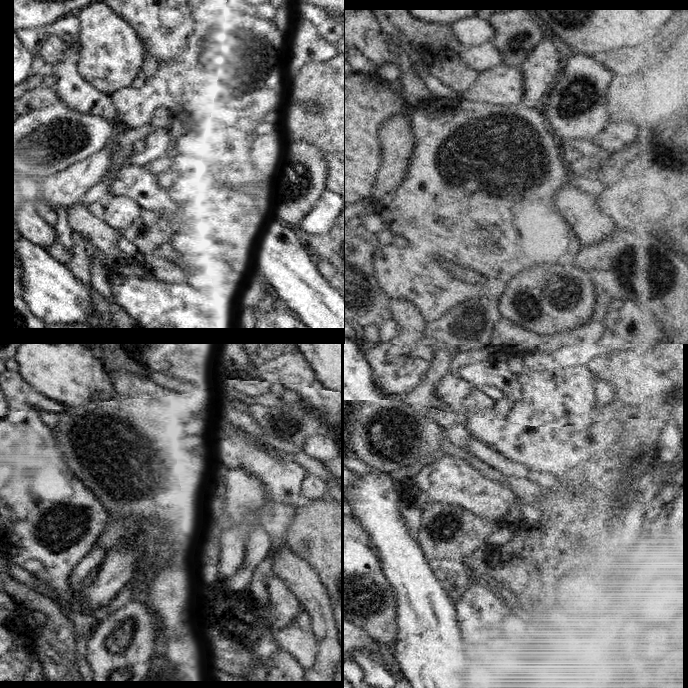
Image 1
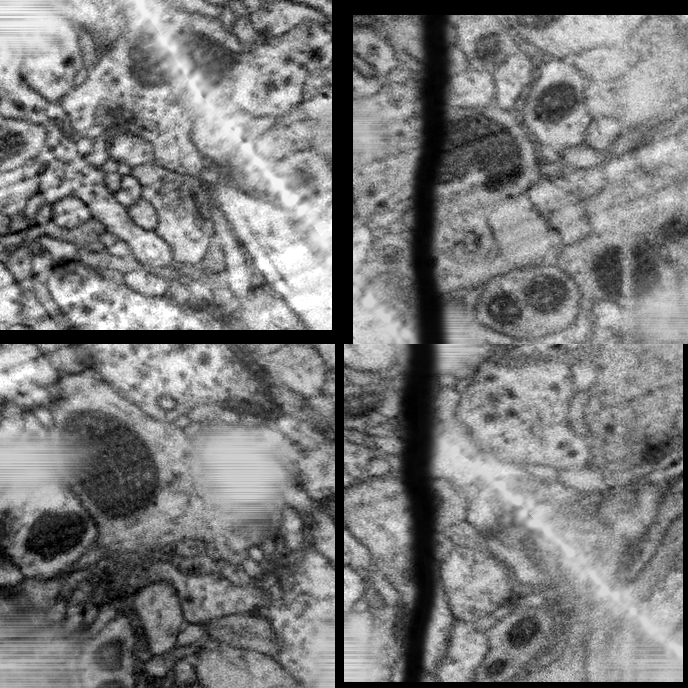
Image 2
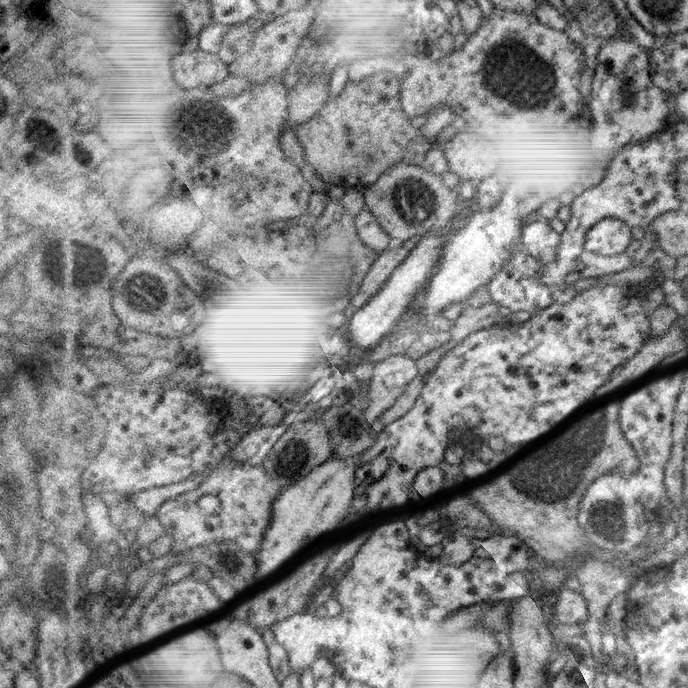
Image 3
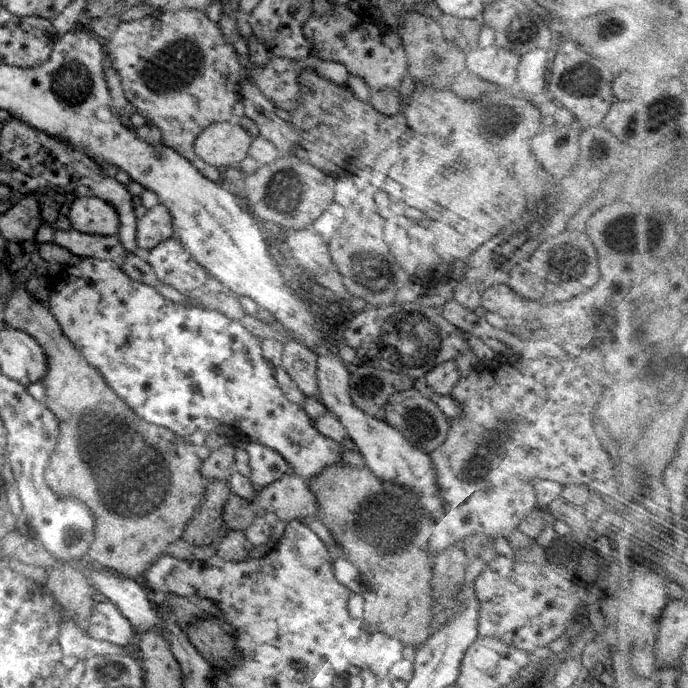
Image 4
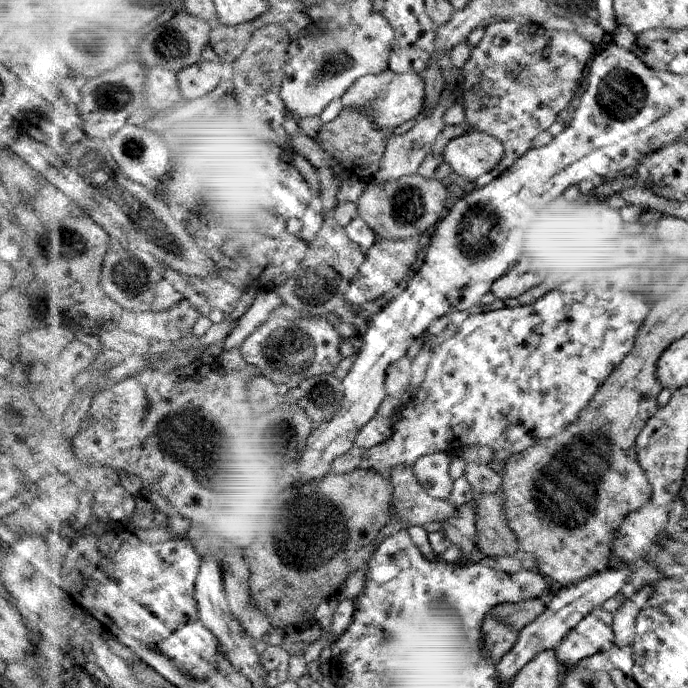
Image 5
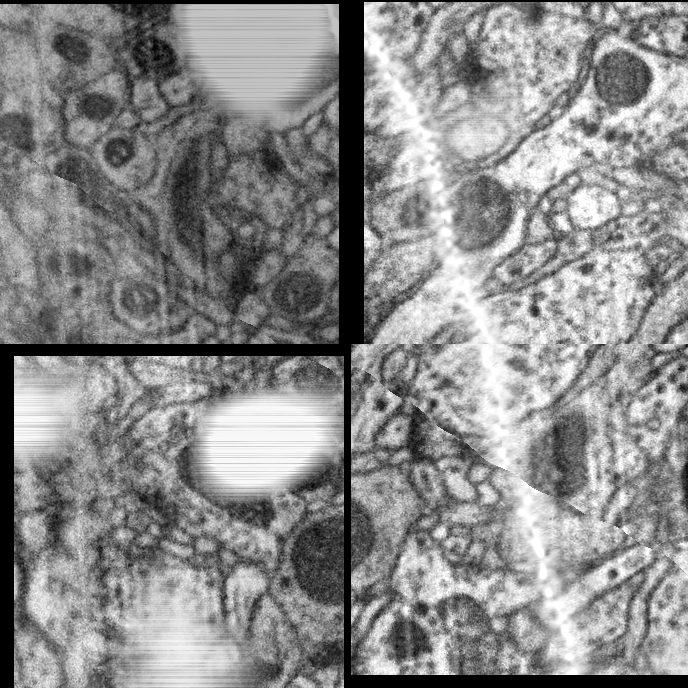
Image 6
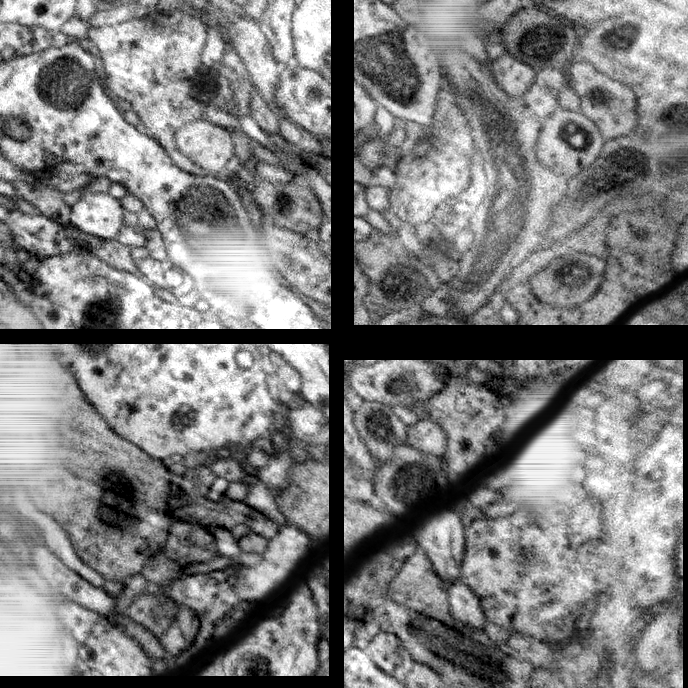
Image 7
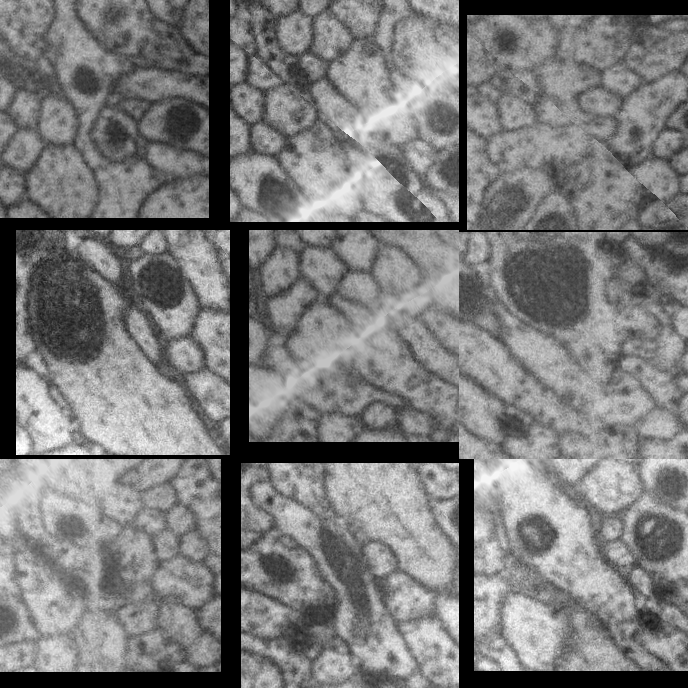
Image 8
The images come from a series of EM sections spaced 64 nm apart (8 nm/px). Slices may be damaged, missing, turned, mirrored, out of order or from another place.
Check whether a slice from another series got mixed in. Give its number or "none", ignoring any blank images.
8

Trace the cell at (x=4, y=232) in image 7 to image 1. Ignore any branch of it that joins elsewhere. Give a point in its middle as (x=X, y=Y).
(x=65, y=188)

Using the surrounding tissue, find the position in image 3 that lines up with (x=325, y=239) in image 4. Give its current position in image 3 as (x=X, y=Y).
(x=371, y=252)

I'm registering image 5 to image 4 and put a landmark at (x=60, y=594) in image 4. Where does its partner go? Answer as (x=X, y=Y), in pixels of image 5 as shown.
(x=636, y=605)

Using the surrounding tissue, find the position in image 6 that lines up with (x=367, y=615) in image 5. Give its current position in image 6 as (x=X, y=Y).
(x=388, y=620)

